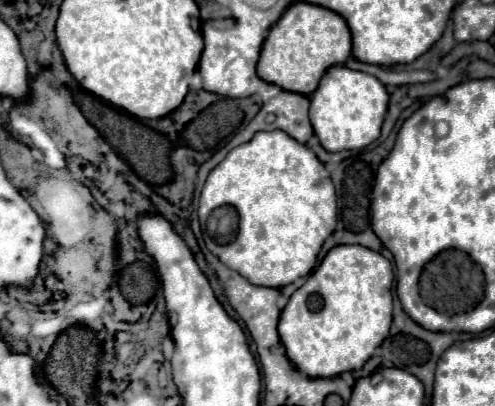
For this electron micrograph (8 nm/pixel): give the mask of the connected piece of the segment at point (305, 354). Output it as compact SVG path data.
M339 244L327 252L319 268L309 274L307 282L293 292L287 306L281 312L279 336L285 344L287 358L299 368L299 372L311 378L333 378L347 370L359 370L375 352L375 348L389 336L391 310L393 310L393 268L391 262L365 246Z

